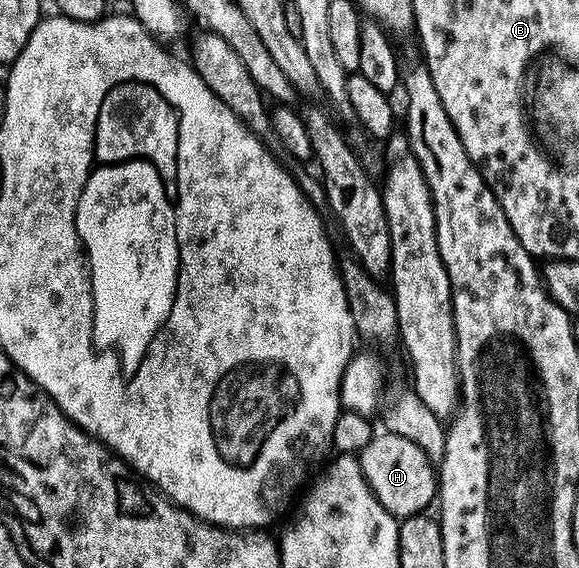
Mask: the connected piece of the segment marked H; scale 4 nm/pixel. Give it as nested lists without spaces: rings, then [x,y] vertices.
[[[379,431],[357,456],[373,495],[395,518],[422,513],[430,510],[430,505],[432,508],[437,497],[437,469],[417,443],[405,439],[405,435]]]

